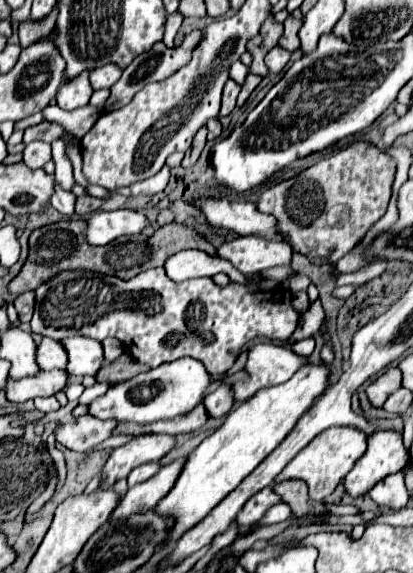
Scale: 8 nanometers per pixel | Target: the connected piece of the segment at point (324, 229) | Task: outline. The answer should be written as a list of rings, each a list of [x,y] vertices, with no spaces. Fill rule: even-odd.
[[[357,141],[337,155],[315,163],[297,177],[269,187],[257,201],[259,211],[271,213],[279,221],[279,231],[287,235],[293,251],[301,251],[315,265],[335,263],[349,253],[369,231],[369,227],[385,215],[391,183],[395,177],[393,157],[365,141]],[[317,185],[323,193],[323,209],[317,215]]]

